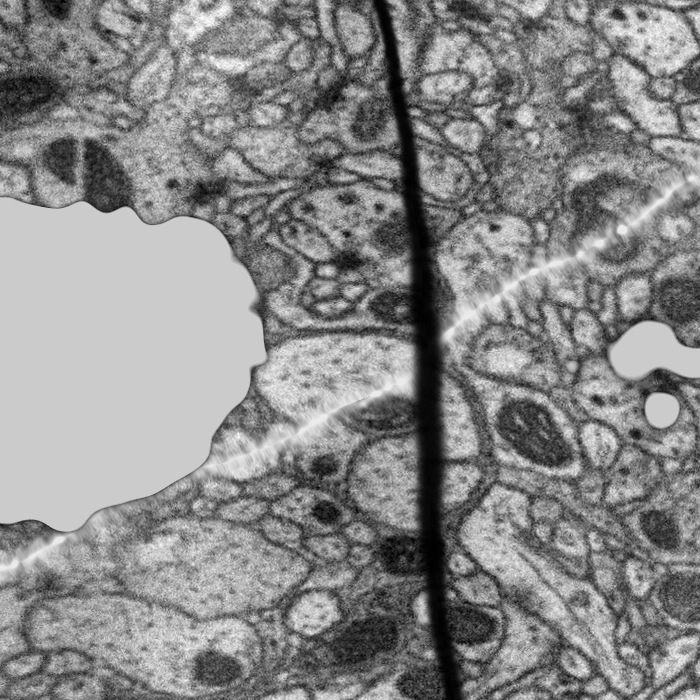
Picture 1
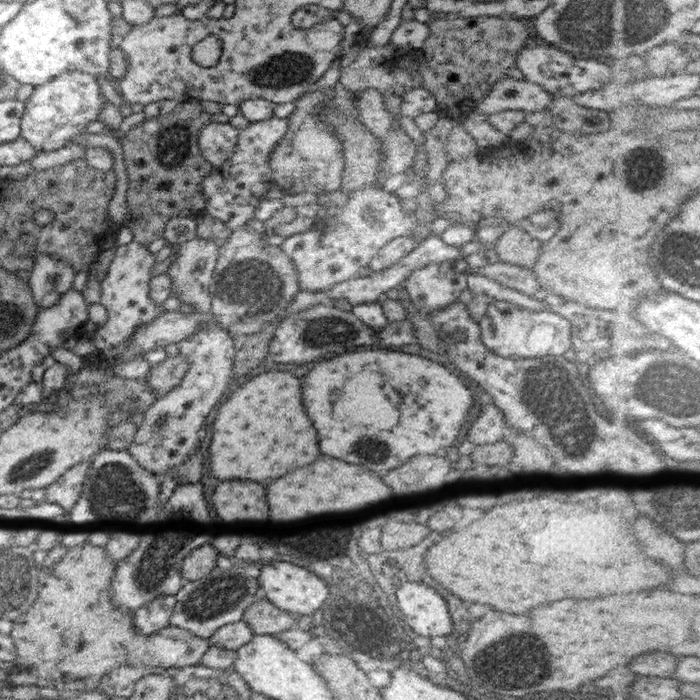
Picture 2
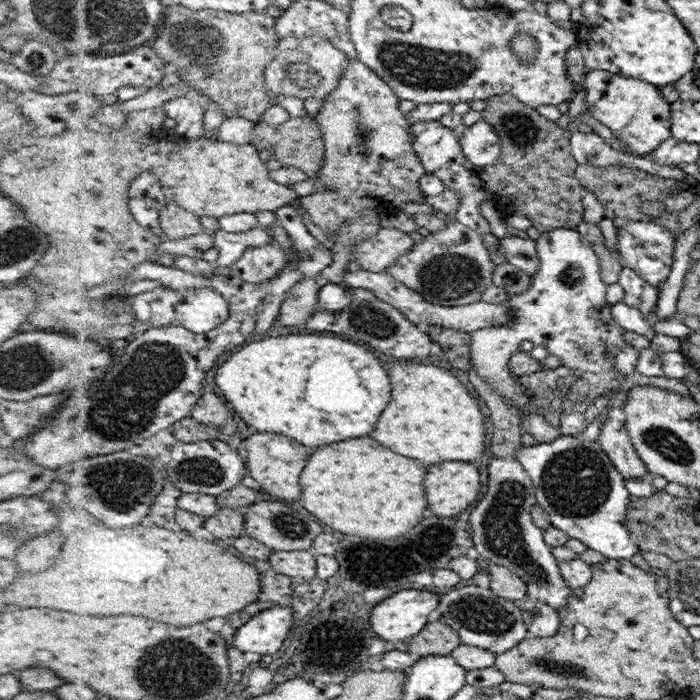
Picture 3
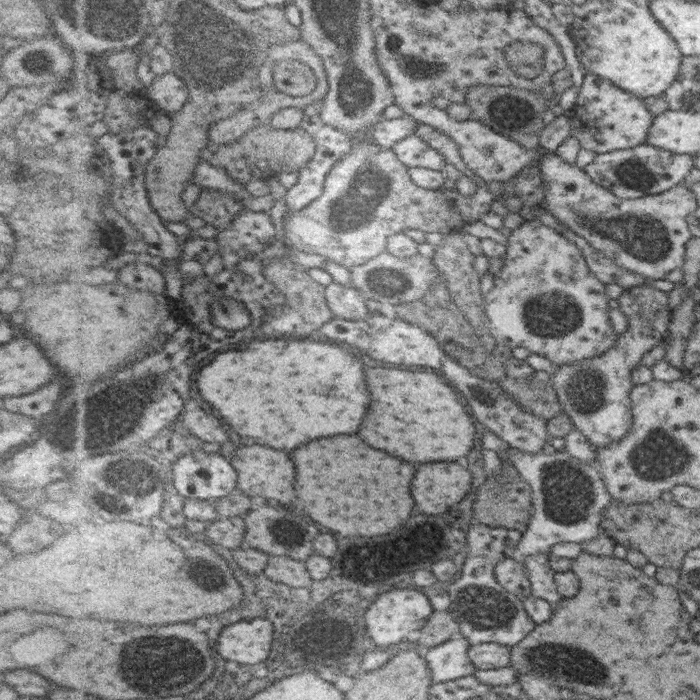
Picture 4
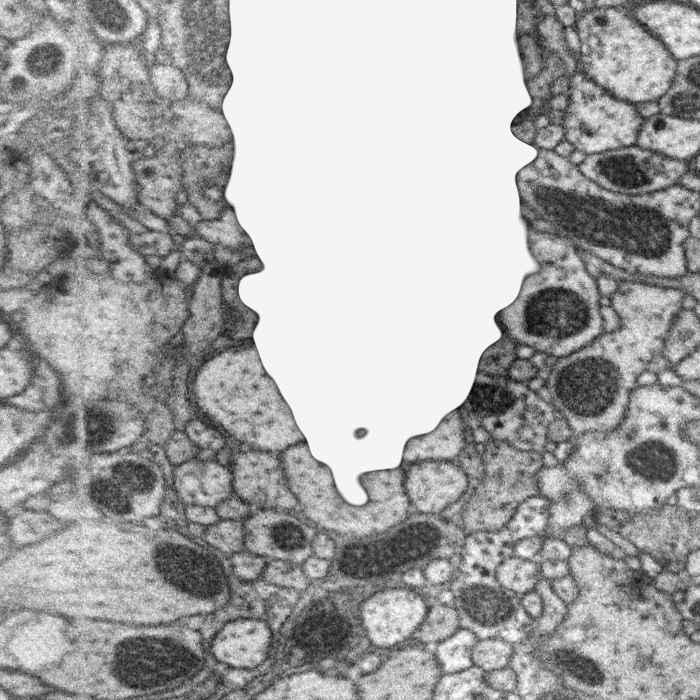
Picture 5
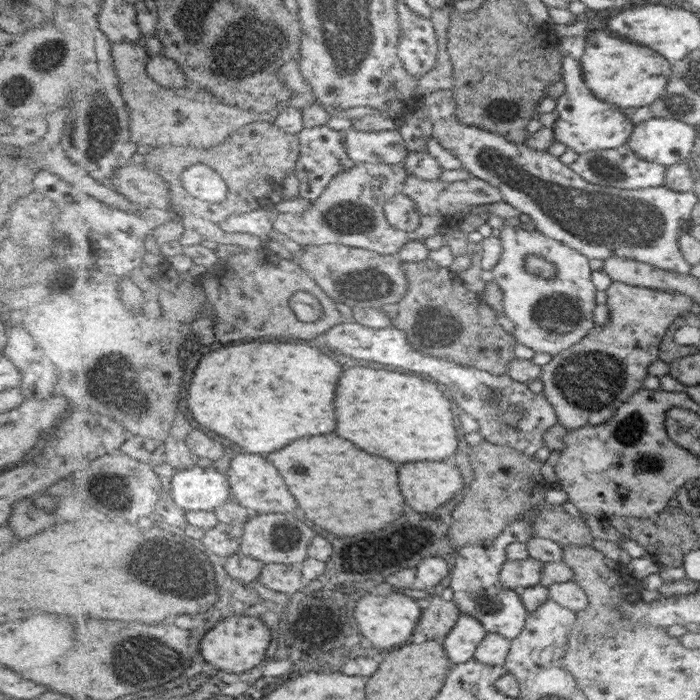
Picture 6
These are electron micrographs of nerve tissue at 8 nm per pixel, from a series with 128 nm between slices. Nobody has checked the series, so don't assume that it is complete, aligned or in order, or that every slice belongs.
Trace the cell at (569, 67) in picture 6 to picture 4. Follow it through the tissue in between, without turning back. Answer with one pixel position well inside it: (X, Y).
(606, 119)

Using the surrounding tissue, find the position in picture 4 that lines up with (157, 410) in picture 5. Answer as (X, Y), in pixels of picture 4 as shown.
(157, 410)

